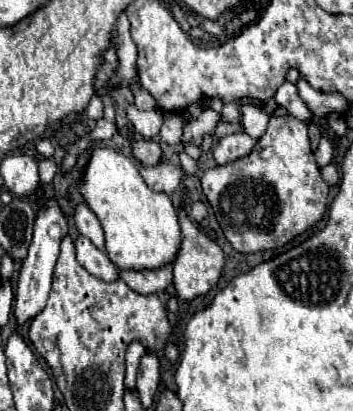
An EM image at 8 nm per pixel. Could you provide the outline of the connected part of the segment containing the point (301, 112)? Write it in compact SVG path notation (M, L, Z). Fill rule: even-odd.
M285 81L277 93L275 93L275 101L279 107L287 109L293 117L301 119L301 121L309 121L311 119L311 111L307 109L307 105L301 101L299 93L297 93L297 87L291 83L291 81Z

